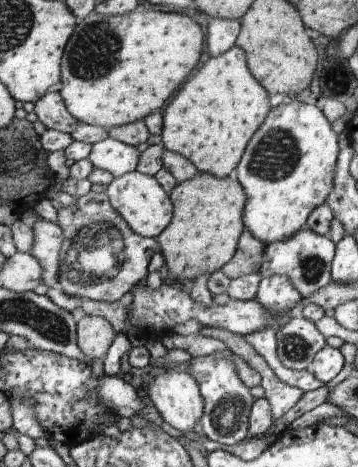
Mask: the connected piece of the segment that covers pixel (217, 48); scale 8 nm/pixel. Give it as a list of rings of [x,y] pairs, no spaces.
[[[210,19],[206,28],[206,48],[210,56],[220,56],[234,47],[241,27],[240,20]]]

